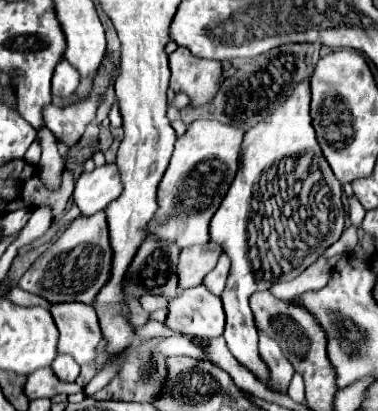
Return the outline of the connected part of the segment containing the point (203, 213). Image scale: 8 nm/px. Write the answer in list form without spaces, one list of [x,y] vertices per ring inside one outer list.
[[[195,120],[193,124],[189,124],[187,132],[181,138],[177,138],[171,162],[159,182],[159,190],[157,190],[159,208],[147,226],[149,236],[157,236],[157,240],[173,242],[179,248],[193,246],[193,244],[207,244],[211,240],[209,238],[209,222],[215,216],[223,196],[227,194],[231,180],[235,178],[235,172],[239,166],[239,146],[241,146],[243,134],[245,132],[241,128],[221,124],[215,120]]]

